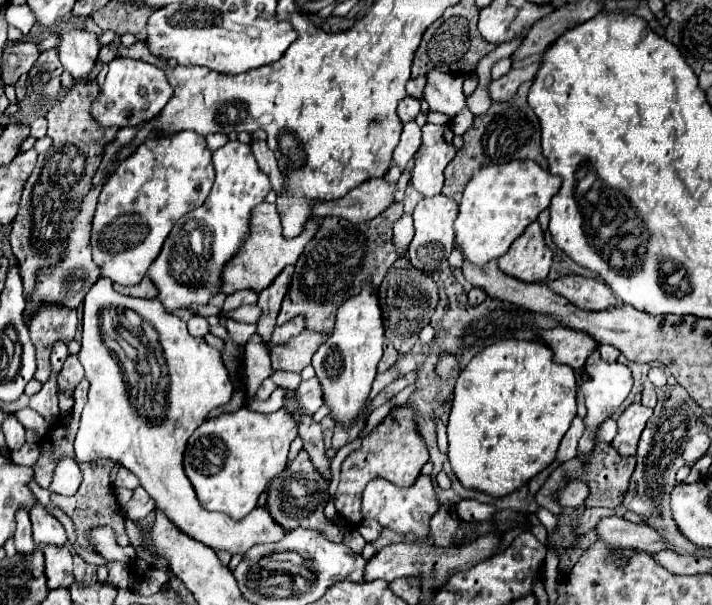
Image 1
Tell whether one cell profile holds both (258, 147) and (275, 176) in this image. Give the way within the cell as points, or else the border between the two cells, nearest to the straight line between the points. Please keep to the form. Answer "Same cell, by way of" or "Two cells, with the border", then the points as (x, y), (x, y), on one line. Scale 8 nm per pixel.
Same cell, by way of (275, 175)

